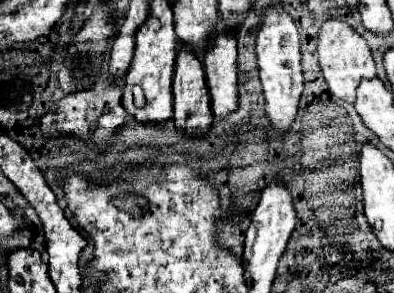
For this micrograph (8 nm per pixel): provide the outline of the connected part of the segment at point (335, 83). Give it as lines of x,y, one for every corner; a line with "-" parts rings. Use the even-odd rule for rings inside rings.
328,19
322,25
320,41
318,41
318,57
320,57
320,67
324,73
324,79
330,85
332,95
336,95
338,99
342,99
346,103
354,103
356,87
360,85
362,79
376,77
374,59
372,59
372,53
370,53
366,39
362,35
358,35
342,19

